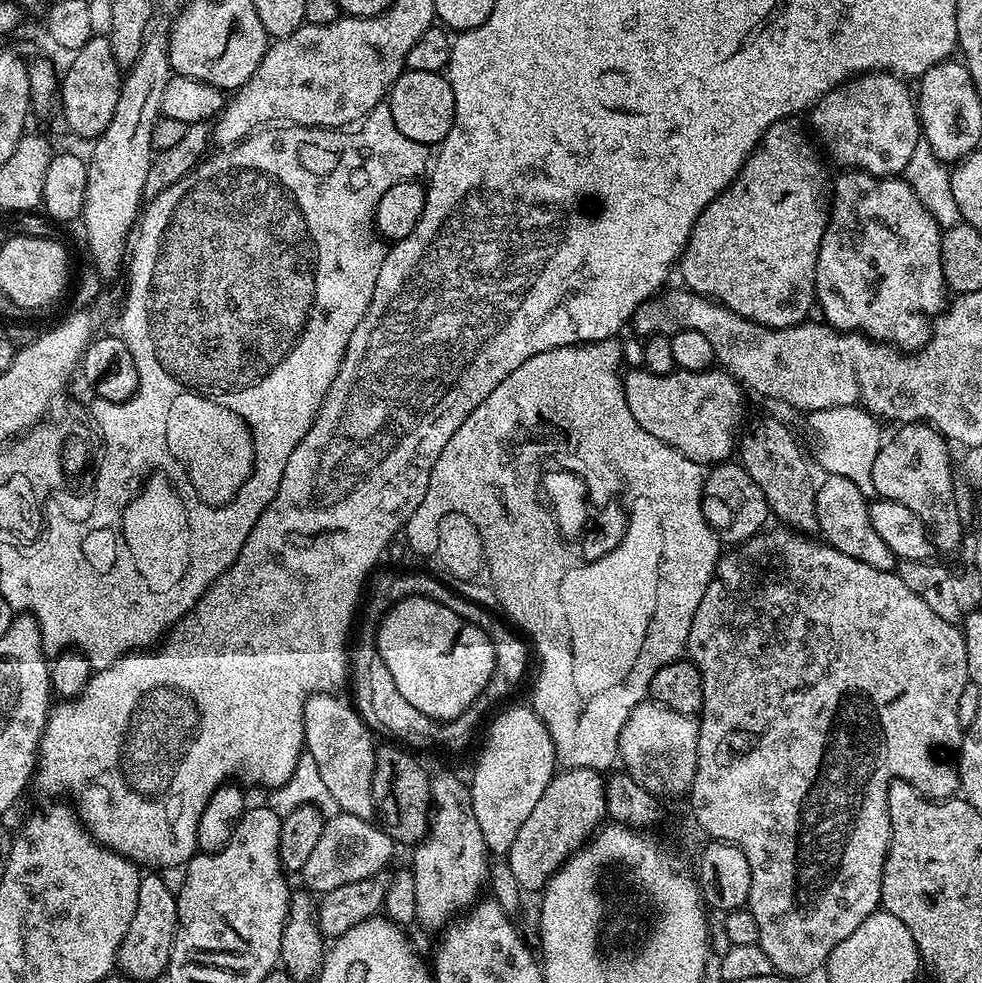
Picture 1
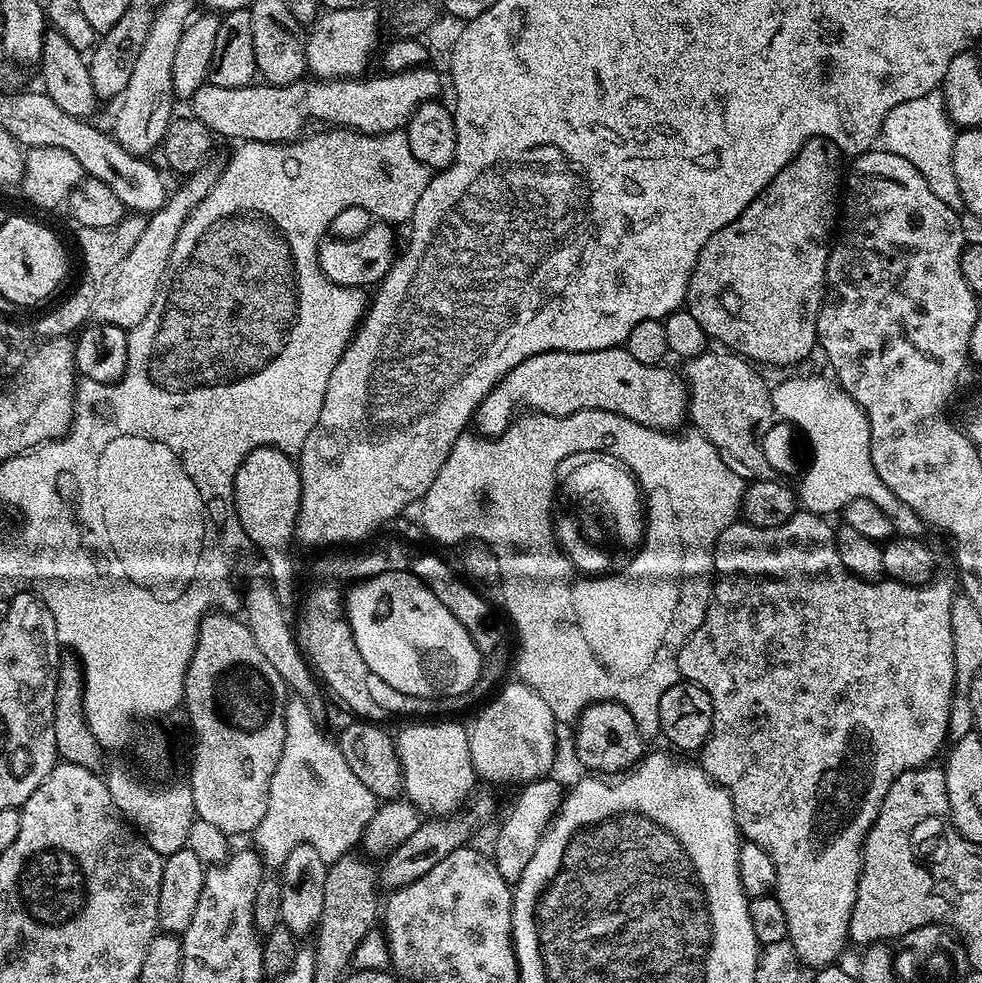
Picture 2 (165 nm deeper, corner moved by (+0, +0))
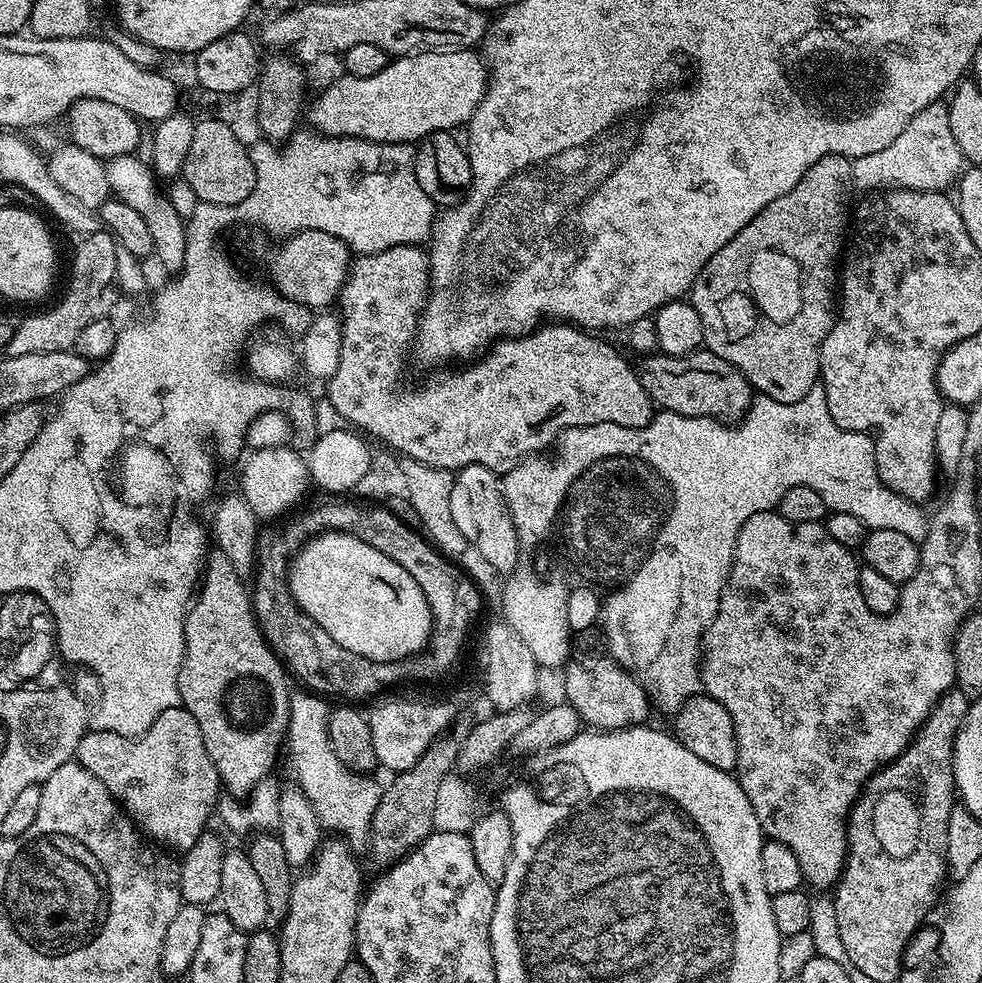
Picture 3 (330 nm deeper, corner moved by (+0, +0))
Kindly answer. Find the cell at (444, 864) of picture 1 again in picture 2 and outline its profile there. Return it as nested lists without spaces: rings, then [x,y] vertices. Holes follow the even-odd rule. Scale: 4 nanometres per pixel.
[[[412,722],[409,728],[404,728],[395,737],[396,749],[398,750],[398,758],[400,759],[400,765],[404,771],[404,792],[406,793],[407,799],[412,801],[417,808],[419,808],[421,813],[427,814],[429,817],[444,817],[449,816],[452,813],[459,812],[460,809],[464,808],[465,805],[469,803],[470,797],[473,795],[474,790],[472,787],[478,784],[478,777],[476,775],[476,770],[471,762],[470,754],[470,742],[468,741],[469,729],[460,724],[452,724],[456,722]]]

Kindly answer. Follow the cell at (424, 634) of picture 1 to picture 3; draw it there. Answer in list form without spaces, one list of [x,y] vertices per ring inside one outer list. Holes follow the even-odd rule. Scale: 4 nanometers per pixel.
[[[321,532],[302,544],[288,566],[288,592],[296,607],[326,630],[328,639],[370,661],[388,663],[415,657],[427,649],[432,635],[432,611],[423,583],[417,577],[406,574],[398,562],[374,547],[366,546],[349,532]]]

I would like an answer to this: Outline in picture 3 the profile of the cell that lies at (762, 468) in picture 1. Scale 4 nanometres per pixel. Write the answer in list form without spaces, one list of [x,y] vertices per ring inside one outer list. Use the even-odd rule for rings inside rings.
[[[697,350],[689,356],[648,354],[638,364],[638,375],[646,394],[657,409],[677,412],[683,416],[743,417],[754,399],[754,389],[747,376],[718,354]]]

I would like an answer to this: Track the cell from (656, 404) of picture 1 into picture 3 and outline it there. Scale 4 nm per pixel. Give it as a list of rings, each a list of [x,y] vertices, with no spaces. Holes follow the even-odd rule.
[[[403,244],[381,252],[369,251],[367,254],[357,255],[351,261],[348,276],[340,291],[338,317],[341,324],[341,358],[338,360],[338,370],[326,381],[328,404],[342,419],[349,420],[349,425],[355,426],[361,433],[367,434],[366,432],[369,432],[374,439],[381,440],[384,443],[381,445],[387,446],[392,452],[419,460],[430,467],[459,470],[470,464],[477,464],[494,473],[503,474],[509,472],[521,460],[543,453],[545,451],[543,448],[551,449],[565,428],[590,426],[598,422],[610,422],[627,428],[641,428],[651,422],[654,415],[654,405],[642,386],[637,369],[633,365],[632,368],[628,365],[627,358],[620,356],[618,349],[607,344],[604,340],[599,340],[596,337],[599,335],[567,322],[544,322],[533,328],[532,331],[524,333],[523,336],[497,339],[483,355],[473,359],[465,367],[469,367],[465,372],[444,372],[441,376],[434,377],[425,388],[416,388],[413,392],[399,392],[396,389],[396,379],[400,376],[400,351],[407,344],[409,347],[410,342],[415,341],[416,324],[420,320],[420,312],[424,309],[424,302],[428,299],[429,287],[427,251],[415,244]]]

